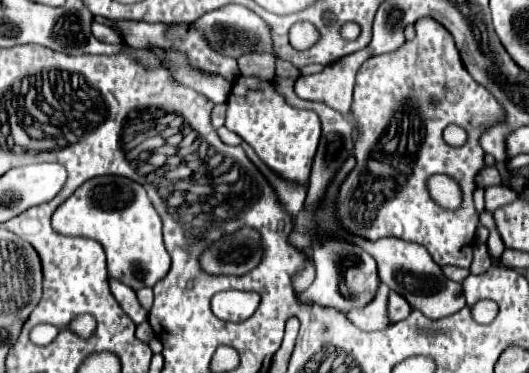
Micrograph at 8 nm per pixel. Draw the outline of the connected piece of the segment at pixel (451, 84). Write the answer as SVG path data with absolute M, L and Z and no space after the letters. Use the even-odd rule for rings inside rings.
M419 19L415 23L415 39L407 41L393 53L371 57L363 63L357 73L355 97L353 97L353 117L359 125L359 139L355 143L355 159L357 167L345 179L339 193L339 217L341 223L353 229L355 233L363 233L367 239L379 237L399 237L411 243L423 245L437 265L471 265L471 247L478 226L478 213L474 206L473 189L477 171L483 169L483 149L479 147L479 135L483 127L499 115L499 103L491 99L491 93L475 83L467 69L463 67L459 53L455 49L455 41L451 33L433 19ZM447 45L447 51L443 51ZM431 51L443 51L443 55L431 55ZM401 57L407 57L405 67L401 65ZM447 125L459 125L467 131L467 141L461 147L451 147L443 139L443 129ZM433 173L445 173L459 181L463 189L463 205L457 211L441 209L427 193L425 181Z

